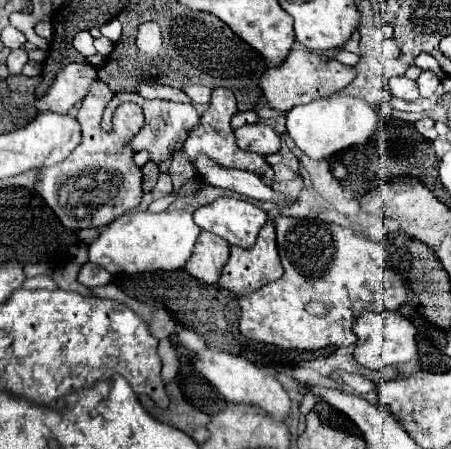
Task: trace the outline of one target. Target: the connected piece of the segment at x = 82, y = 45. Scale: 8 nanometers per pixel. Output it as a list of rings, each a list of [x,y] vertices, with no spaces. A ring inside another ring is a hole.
[[[79,31],[79,33],[75,35],[75,39],[73,39],[73,47],[75,47],[83,57],[97,53],[95,47],[93,47],[93,37],[89,35],[89,31]]]

